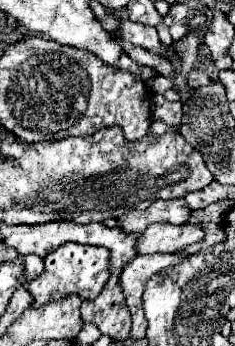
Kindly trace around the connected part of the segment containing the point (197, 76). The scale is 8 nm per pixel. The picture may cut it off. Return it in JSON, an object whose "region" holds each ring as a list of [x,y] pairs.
{"region":[[[193,69],[187,73],[187,85],[191,89],[197,89],[201,85],[209,85],[209,75],[205,71],[199,71],[199,69]]]}

